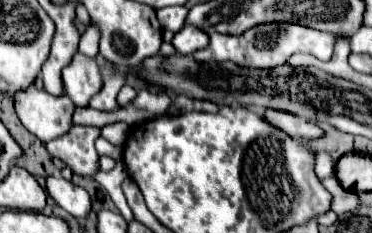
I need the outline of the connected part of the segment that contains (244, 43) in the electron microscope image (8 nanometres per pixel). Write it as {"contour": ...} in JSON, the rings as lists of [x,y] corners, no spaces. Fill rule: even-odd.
{"contour":[[[267,23],[267,25],[255,25],[255,29],[247,29],[247,33],[241,33],[239,37],[227,37],[223,33],[213,33],[209,47],[213,49],[217,61],[235,61],[243,67],[277,67],[283,65],[293,53],[309,53],[315,55],[321,61],[329,61],[333,55],[337,35],[323,33],[315,29],[307,29],[297,23]],[[269,61],[269,63],[267,63]]]}

